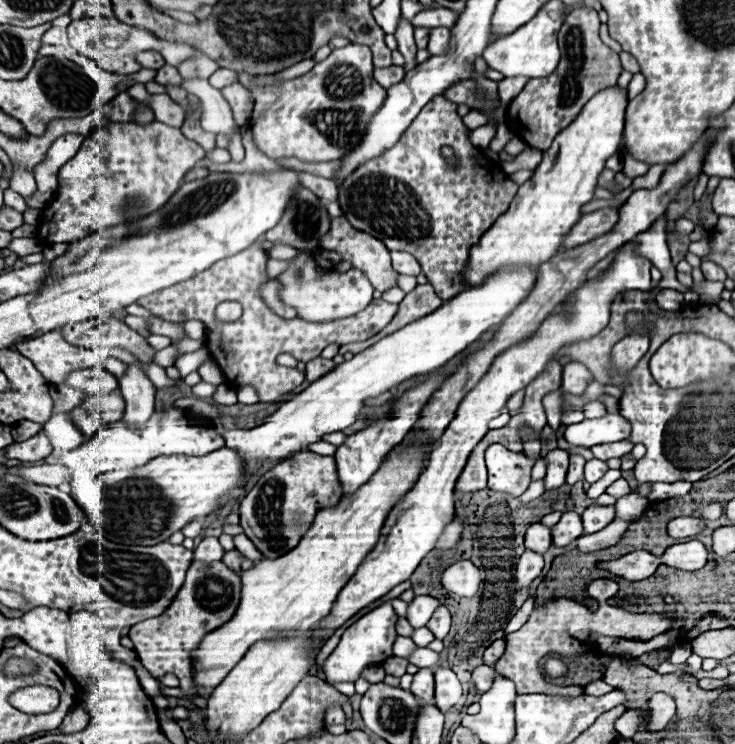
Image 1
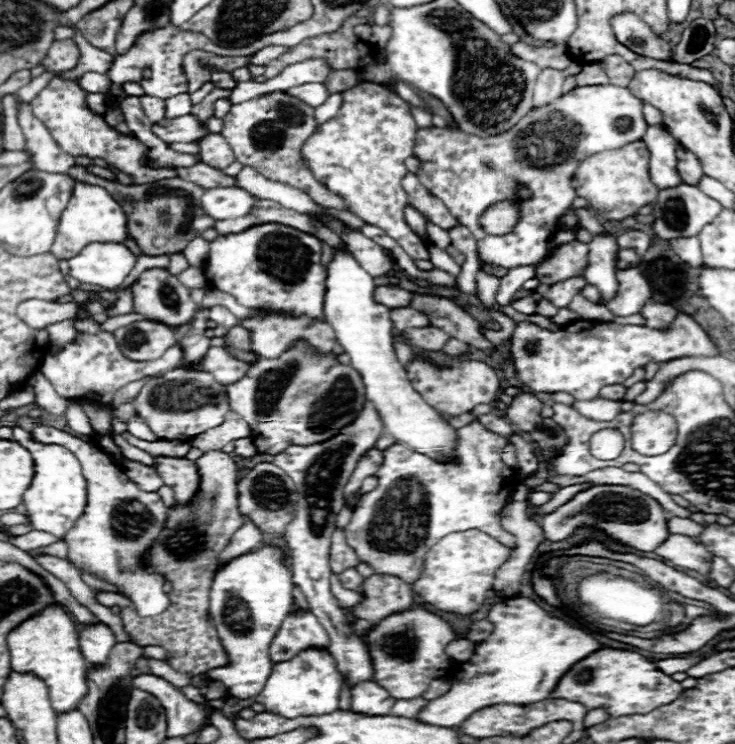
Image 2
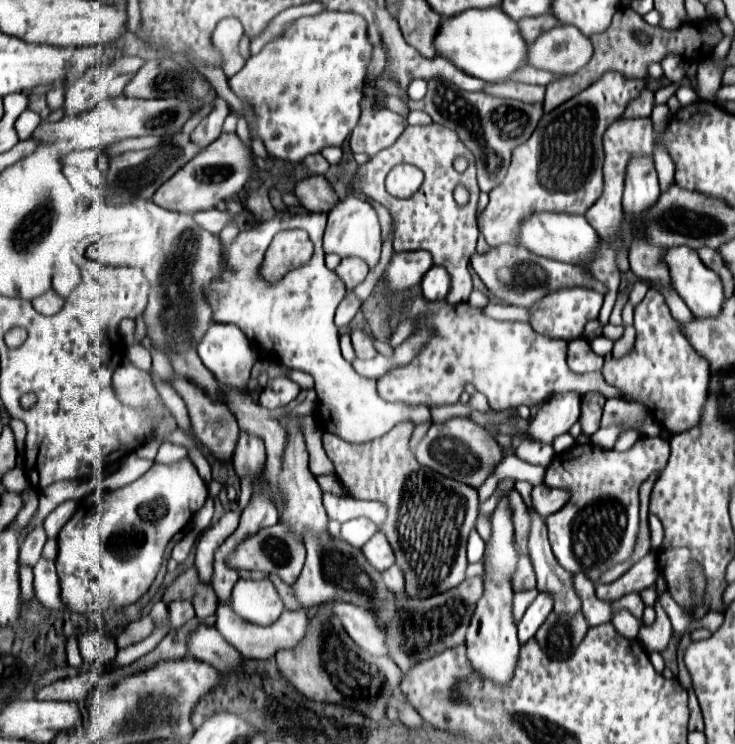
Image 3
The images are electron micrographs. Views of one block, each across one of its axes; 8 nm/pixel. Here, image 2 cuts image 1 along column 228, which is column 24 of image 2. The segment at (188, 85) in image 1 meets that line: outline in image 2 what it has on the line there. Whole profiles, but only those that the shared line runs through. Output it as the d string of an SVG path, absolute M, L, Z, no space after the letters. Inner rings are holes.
M30 106L18 108L18 124L26 138L24 150L30 154L30 162L36 170L68 172L72 166L76 166L76 160L60 150L50 132L44 130L44 124L40 124L40 120L32 116Z

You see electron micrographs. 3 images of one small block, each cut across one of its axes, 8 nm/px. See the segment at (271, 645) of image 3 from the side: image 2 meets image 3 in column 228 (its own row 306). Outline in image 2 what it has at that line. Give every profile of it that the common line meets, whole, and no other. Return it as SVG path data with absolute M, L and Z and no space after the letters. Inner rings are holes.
M638 268L618 270L618 292L612 302L608 302L608 310L616 316L632 316L642 310L642 306L652 298L650 286Z

